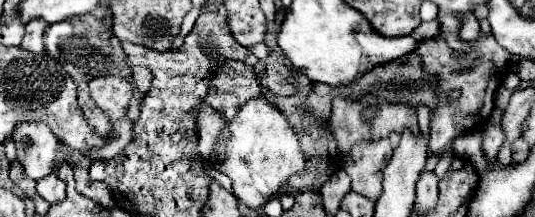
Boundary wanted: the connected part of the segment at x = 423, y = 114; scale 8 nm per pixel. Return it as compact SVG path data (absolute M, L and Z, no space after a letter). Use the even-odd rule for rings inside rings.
M419 105L419 109L417 109L417 115L419 115L419 129L420 131L423 131L423 135L425 135L427 141L429 141L429 123L431 117L431 111L429 111L429 107L427 107L427 105L425 105L425 107L423 107L423 105Z

